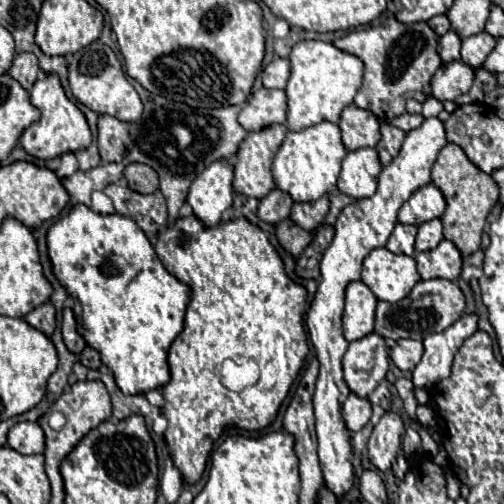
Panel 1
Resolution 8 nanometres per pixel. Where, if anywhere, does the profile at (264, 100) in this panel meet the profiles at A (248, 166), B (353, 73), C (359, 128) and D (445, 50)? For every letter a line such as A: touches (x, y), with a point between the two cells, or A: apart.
A: touches (267, 126)
B: touches (286, 106)
C: apart
D: apart

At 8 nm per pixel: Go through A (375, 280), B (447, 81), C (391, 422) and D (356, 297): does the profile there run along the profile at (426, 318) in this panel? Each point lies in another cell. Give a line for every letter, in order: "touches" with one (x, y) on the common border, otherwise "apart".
A: touches (402, 298)
B: apart
C: apart
D: touches (374, 315)

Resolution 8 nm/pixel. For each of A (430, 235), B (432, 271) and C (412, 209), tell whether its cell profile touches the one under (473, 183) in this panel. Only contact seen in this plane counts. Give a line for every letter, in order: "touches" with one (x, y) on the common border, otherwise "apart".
A: touches (442, 227)
B: touches (455, 246)
C: touches (443, 196)

